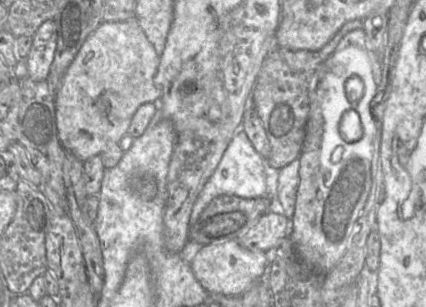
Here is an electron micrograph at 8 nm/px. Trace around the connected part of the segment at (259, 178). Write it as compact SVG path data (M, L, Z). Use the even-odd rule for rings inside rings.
M242 129L235 133L217 168L198 195L190 215L190 227L197 222L203 210L214 198L225 194L249 199L267 196L265 160Z

